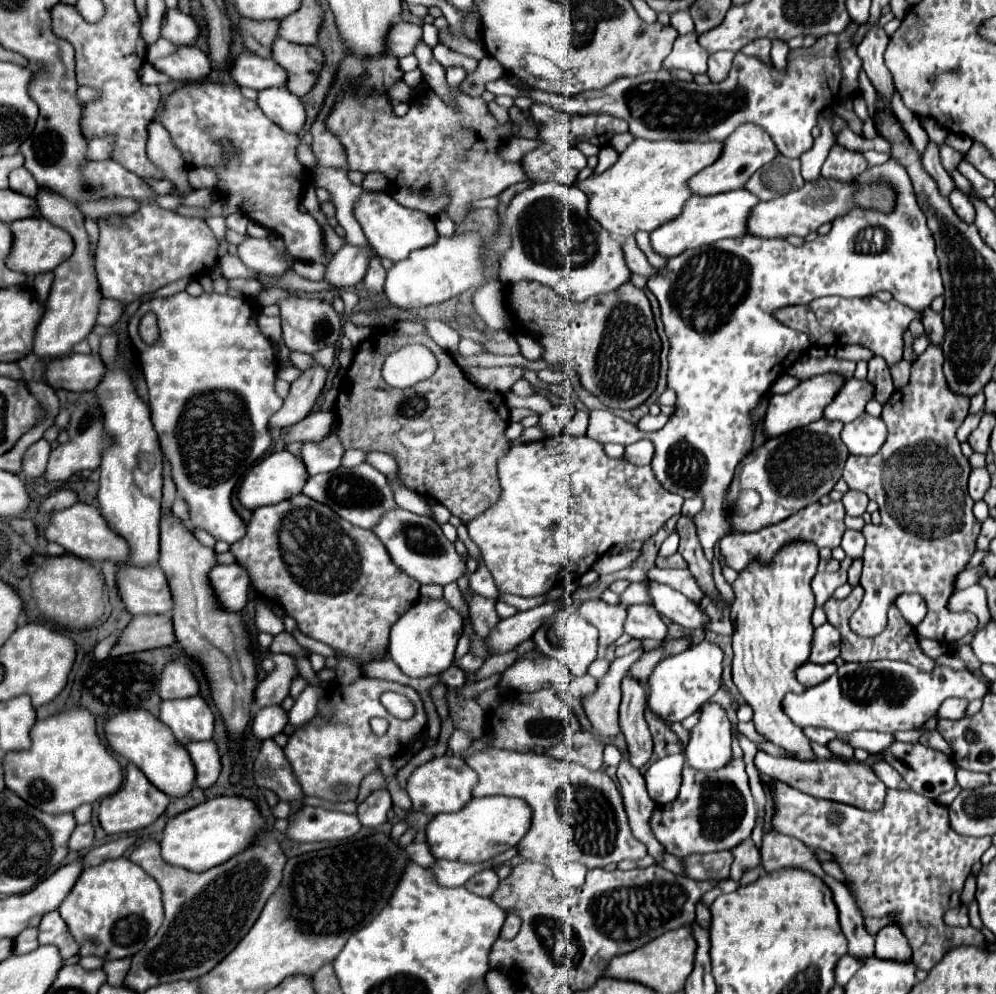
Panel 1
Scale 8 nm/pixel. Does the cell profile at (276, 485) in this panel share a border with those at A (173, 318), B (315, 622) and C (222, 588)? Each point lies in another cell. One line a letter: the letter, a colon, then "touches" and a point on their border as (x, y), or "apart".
A: touches (247, 471)
B: touches (278, 502)
C: apart

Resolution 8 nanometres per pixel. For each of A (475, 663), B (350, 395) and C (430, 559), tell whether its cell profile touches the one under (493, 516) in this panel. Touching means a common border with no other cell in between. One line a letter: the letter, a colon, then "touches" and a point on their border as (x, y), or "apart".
A: apart
B: touches (499, 484)
C: apart

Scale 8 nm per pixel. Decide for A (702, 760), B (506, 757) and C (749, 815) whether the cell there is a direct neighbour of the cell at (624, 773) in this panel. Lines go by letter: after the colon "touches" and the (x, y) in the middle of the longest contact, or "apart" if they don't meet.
A: apart
B: touches (629, 823)
C: touches (652, 831)

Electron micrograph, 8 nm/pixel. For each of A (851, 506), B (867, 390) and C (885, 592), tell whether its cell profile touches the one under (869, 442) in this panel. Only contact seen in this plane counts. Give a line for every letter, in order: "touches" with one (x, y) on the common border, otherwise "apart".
A: apart
B: touches (854, 419)
C: touches (880, 446)

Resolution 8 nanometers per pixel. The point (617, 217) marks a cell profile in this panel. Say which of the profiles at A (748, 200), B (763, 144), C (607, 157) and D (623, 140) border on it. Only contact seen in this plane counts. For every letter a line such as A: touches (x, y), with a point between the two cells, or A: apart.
A: touches (675, 217)
B: touches (703, 169)
C: touches (608, 168)
D: touches (627, 145)

